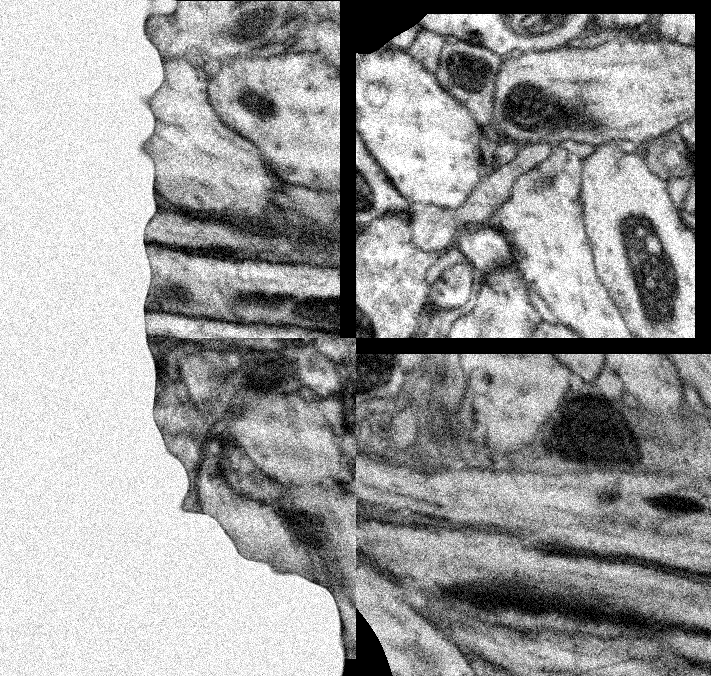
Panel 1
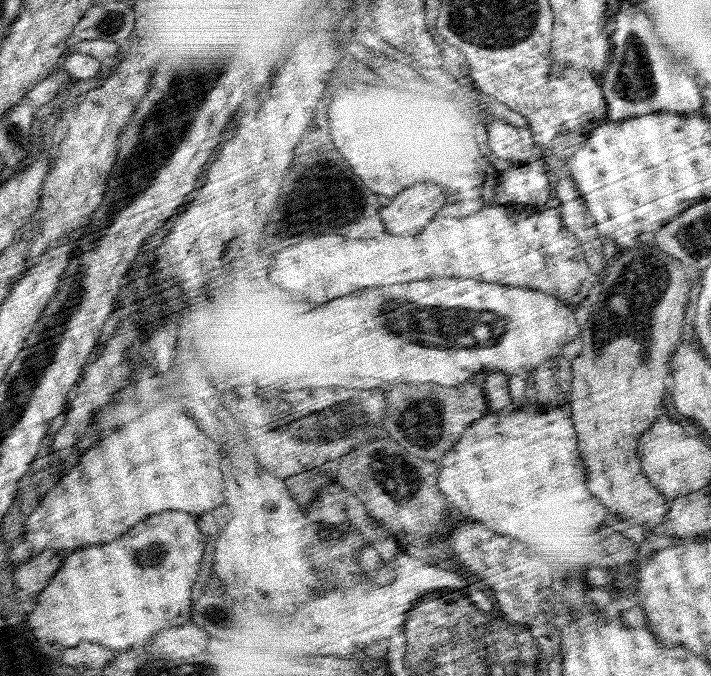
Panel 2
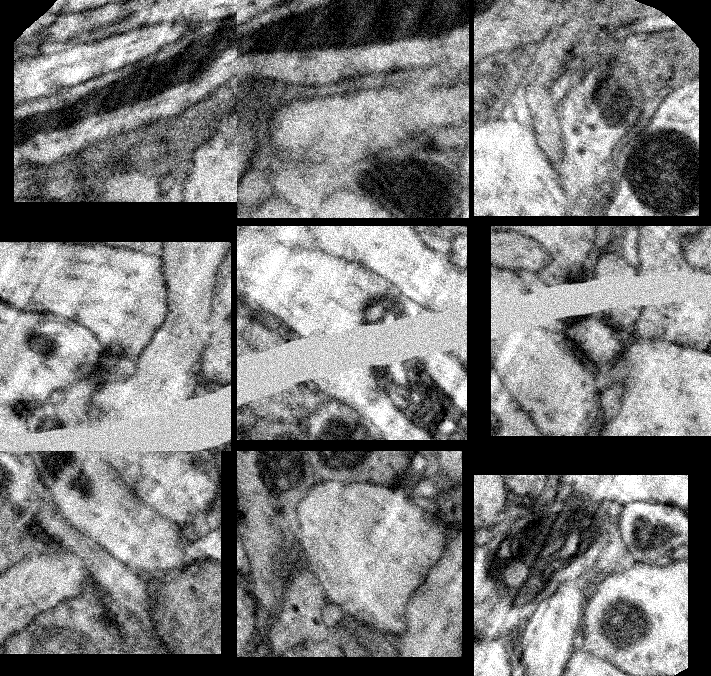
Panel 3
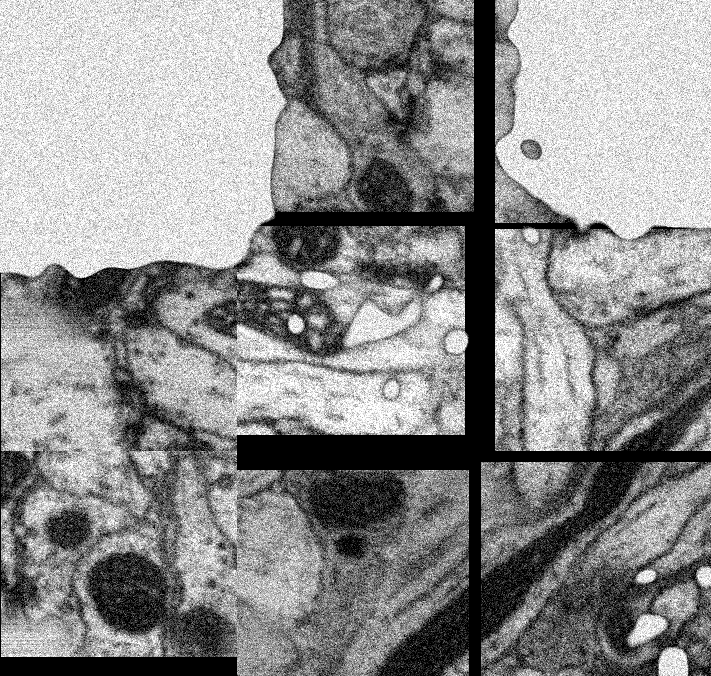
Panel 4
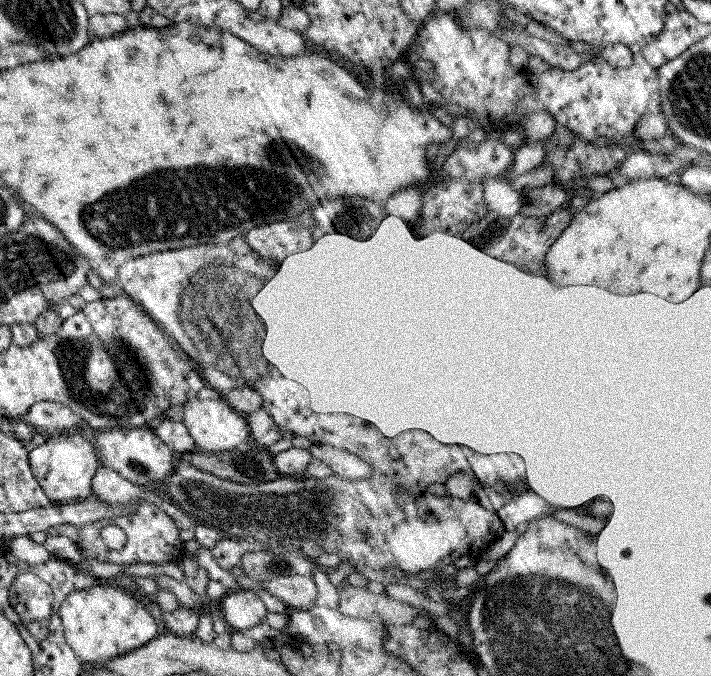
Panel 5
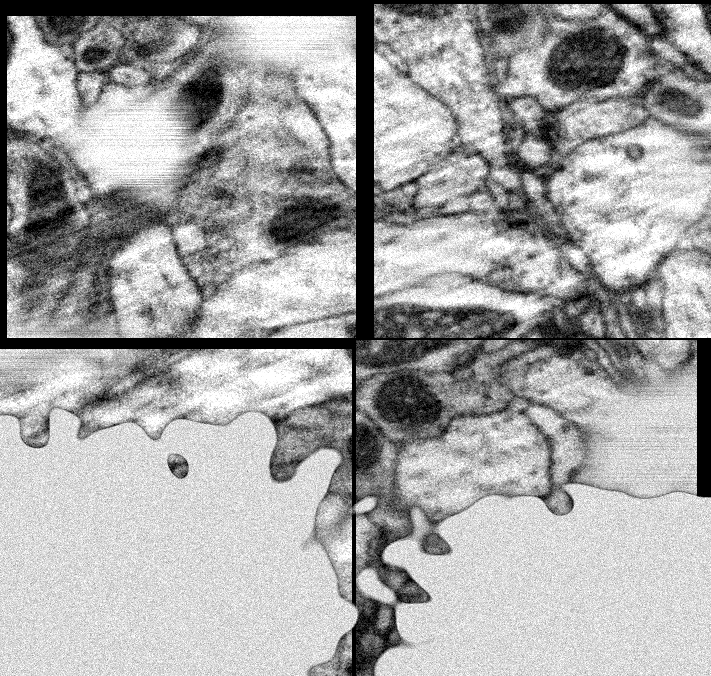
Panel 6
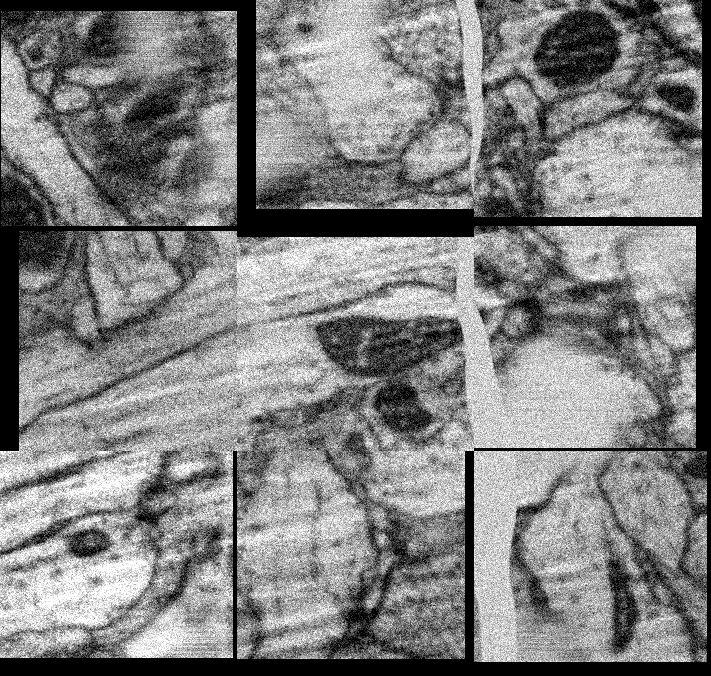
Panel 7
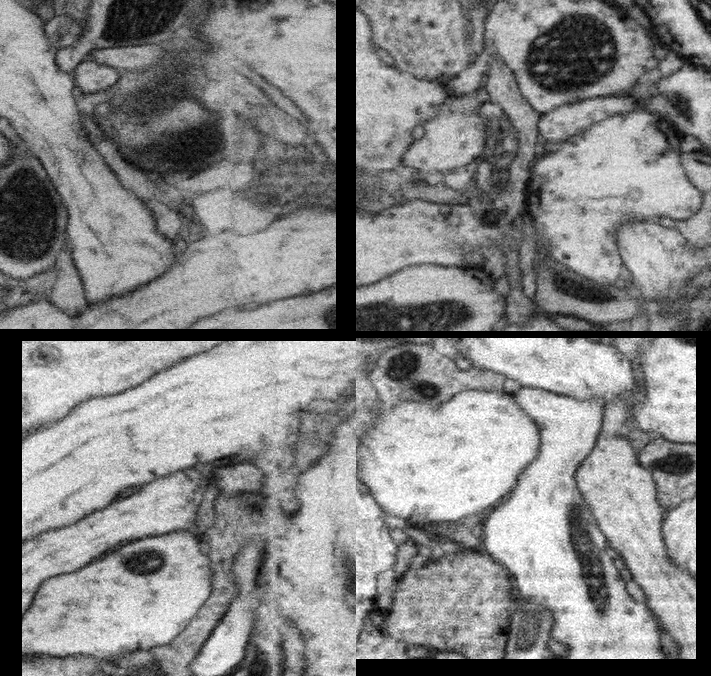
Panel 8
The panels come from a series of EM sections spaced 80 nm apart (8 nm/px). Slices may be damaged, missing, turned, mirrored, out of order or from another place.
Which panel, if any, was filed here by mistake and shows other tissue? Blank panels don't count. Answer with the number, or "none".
5

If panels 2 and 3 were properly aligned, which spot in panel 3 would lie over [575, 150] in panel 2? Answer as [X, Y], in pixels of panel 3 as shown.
[662, 349]

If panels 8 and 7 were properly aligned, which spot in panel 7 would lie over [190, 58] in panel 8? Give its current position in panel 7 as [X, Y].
[182, 79]

